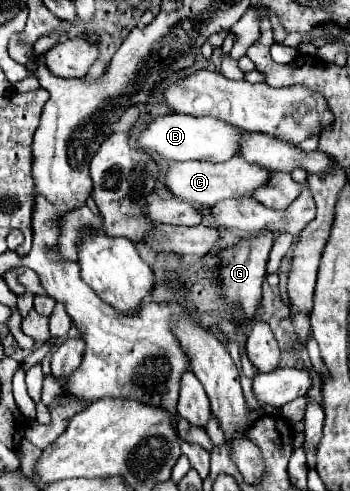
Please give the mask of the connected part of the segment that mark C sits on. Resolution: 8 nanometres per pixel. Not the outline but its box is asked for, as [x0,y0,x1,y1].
[166,156,268,206]

